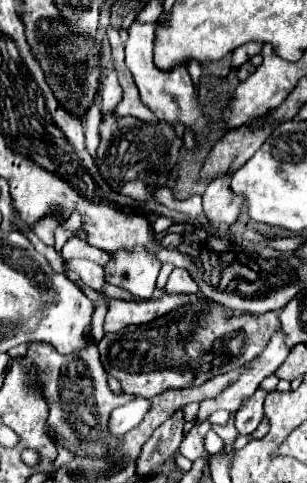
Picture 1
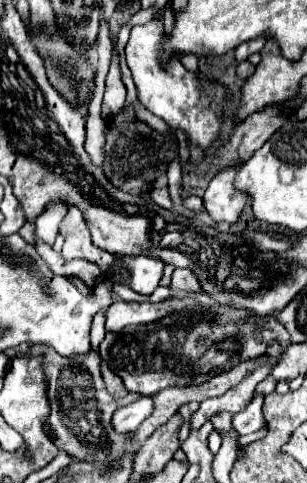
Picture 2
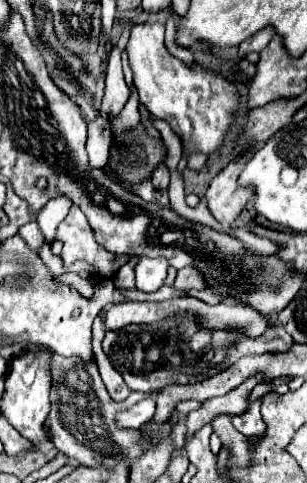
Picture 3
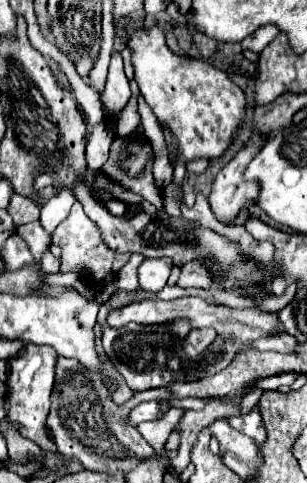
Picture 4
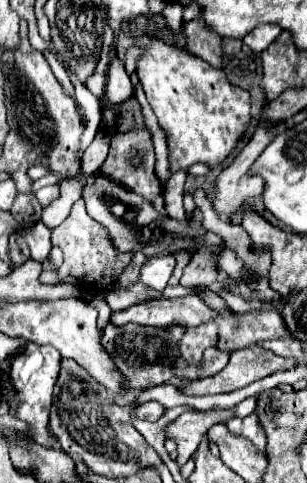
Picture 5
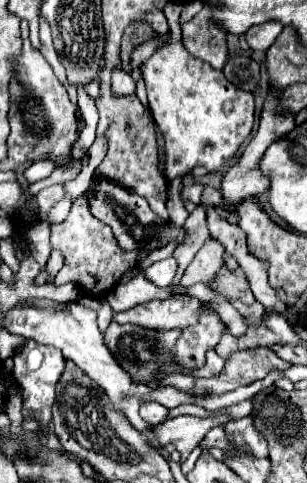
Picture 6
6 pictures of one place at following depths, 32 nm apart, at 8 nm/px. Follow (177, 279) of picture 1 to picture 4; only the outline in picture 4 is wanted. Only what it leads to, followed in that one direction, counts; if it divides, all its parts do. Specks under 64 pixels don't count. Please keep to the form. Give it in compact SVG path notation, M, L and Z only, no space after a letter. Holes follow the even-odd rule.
M192 260L182 268L178 286L182 288L210 288L212 286L212 272L204 266L202 260Z

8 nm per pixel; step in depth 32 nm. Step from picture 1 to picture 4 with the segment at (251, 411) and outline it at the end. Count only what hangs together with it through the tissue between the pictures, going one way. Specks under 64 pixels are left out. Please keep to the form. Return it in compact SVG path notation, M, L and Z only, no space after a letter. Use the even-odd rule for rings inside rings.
M258 406L248 414L248 416L234 416L228 420L230 426L246 436L250 436L258 448L266 442L266 430L262 426L262 420L260 420L260 414L258 414Z

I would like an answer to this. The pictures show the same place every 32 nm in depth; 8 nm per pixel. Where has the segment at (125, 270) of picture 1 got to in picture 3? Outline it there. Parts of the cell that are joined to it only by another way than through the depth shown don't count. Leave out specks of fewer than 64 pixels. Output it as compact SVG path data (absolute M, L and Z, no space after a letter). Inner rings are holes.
M146 256L140 258L136 266L136 288L142 292L156 292L158 288L164 286L166 274L168 274L168 260L152 258L148 260Z

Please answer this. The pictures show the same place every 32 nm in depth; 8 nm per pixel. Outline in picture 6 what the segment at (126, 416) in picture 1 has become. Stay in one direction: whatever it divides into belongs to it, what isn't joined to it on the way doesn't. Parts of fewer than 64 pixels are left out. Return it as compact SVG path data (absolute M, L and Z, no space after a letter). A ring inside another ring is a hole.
M146 402L140 408L140 416L148 422L148 424L160 424L168 420L168 408L158 404L158 402Z

